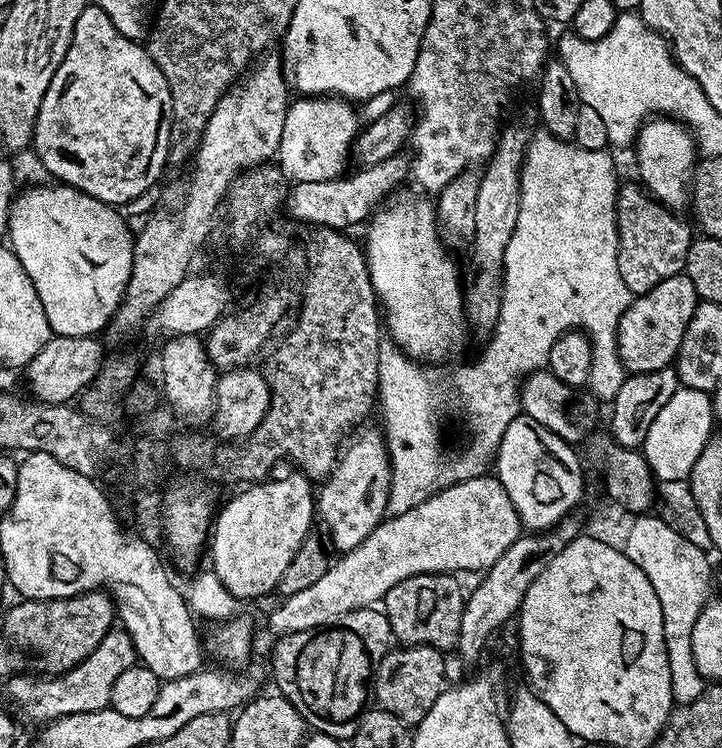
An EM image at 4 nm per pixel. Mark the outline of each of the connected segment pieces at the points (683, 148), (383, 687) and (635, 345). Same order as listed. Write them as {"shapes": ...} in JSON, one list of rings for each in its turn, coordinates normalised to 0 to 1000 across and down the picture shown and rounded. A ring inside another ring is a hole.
{"shapes":[[[[903,158],[886,170],[880,191],[881,225],[886,229],[885,245],[899,262],[922,278],[952,279],[956,273],[958,229],[967,218],[967,202],[960,178],[932,158]]],[[[573,862],[571,865],[548,864],[526,881],[518,905],[518,936],[525,945],[566,971],[575,971],[590,960],[596,944],[607,939],[615,926],[616,873],[594,862]]],[[[946,366],[922,372],[895,394],[880,397],[861,420],[853,443],[856,479],[864,487],[866,499],[904,497],[927,491],[942,472],[950,436],[956,436],[956,425],[961,425],[965,405],[961,377]]]]}

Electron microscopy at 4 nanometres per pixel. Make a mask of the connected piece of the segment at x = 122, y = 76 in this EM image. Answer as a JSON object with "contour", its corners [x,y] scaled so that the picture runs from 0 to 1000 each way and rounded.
{"contour":[[[125,3],[116,9],[114,19],[108,19],[108,27],[102,29],[102,43],[97,61],[91,67],[91,72],[86,78],[86,83],[80,88],[80,94],[64,120],[64,131],[58,131],[58,142],[53,147],[53,158],[44,175],[43,197],[46,199],[50,198],[50,209],[55,213],[57,222],[72,234],[68,237],[73,242],[96,246],[100,251],[107,251],[130,265],[136,265],[143,273],[170,275],[180,271],[186,265],[191,265],[191,259],[206,255],[212,250],[211,245],[226,233],[227,218],[234,218],[234,147],[235,115],[230,115],[230,104],[224,104],[224,94],[219,94],[213,78],[208,78],[204,63],[198,57],[170,48],[158,35],[158,29],[152,29],[147,13],[141,13],[137,4]]]}

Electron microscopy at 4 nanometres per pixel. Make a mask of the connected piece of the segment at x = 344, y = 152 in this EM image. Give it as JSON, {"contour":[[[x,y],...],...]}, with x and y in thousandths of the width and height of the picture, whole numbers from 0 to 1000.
{"contour":[[[410,131],[400,138],[385,205],[385,223],[400,242],[446,243],[478,234],[476,218],[501,171],[500,156],[481,155],[481,144],[483,135],[475,131]]]}

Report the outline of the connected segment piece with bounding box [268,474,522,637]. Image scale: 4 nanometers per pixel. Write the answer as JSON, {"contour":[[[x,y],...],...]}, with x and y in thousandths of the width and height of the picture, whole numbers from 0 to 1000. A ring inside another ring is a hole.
{"contour":[[[681,634],[652,638],[648,643],[634,644],[604,658],[562,687],[528,695],[526,702],[503,725],[490,730],[490,735],[465,746],[471,749],[461,747],[452,767],[446,767],[435,783],[424,783],[424,789],[413,789],[413,794],[392,798],[386,803],[389,807],[371,824],[371,840],[382,845],[384,852],[400,850],[418,842],[453,840],[457,834],[467,834],[482,818],[525,809],[543,783],[571,769],[637,765],[669,767],[679,757],[684,757],[684,751],[690,751],[690,746],[695,746],[695,741],[701,741],[701,735],[722,715],[720,687],[706,671],[706,660],[701,660],[695,644]]]}

